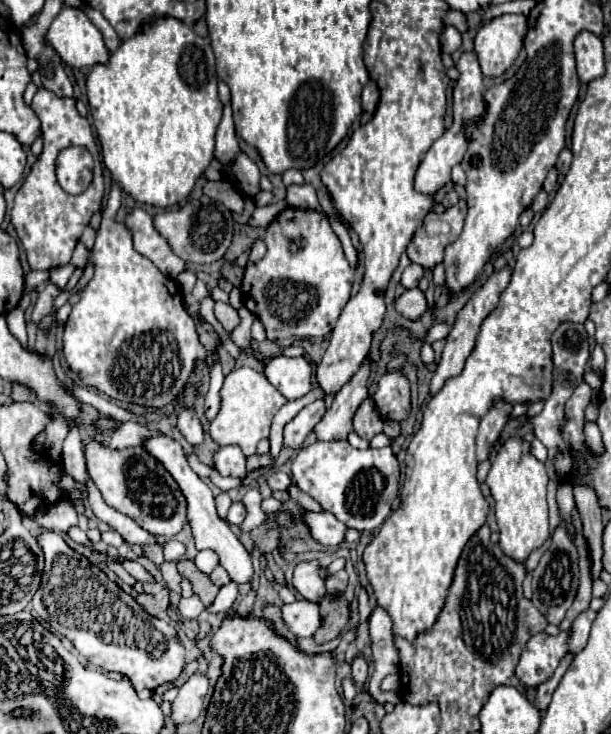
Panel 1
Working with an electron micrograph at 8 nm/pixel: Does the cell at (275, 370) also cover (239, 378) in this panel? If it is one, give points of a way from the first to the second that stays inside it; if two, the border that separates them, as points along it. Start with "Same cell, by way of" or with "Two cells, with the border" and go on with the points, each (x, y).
Two cells, with the border (261, 370), (266, 374), (269, 382), (287, 400)

